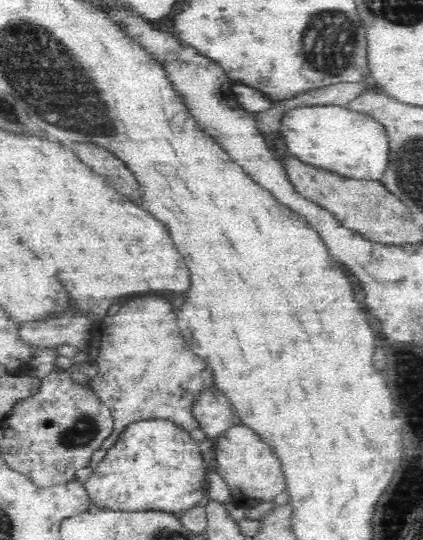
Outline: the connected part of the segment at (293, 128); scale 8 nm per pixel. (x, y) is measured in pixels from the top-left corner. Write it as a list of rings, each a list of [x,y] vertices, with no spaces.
[[[301,106],[293,108],[291,112],[285,112],[280,131],[289,156],[319,170],[366,181],[379,181],[382,177],[381,172],[385,170],[388,158],[388,144],[385,144],[385,140],[388,140],[388,137],[381,124],[368,114],[351,112],[346,106]]]

